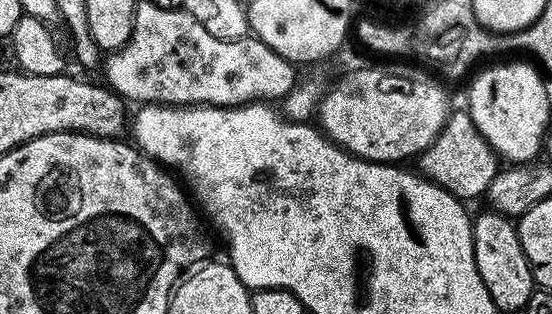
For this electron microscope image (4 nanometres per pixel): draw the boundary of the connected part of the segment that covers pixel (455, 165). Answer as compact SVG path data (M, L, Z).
M465 109L454 110L450 114L449 120L445 122L435 141L419 156L419 163L420 174L462 201L480 200L487 185L491 185L491 177L495 177L499 170L497 152L483 137L483 133L479 133L475 121Z

